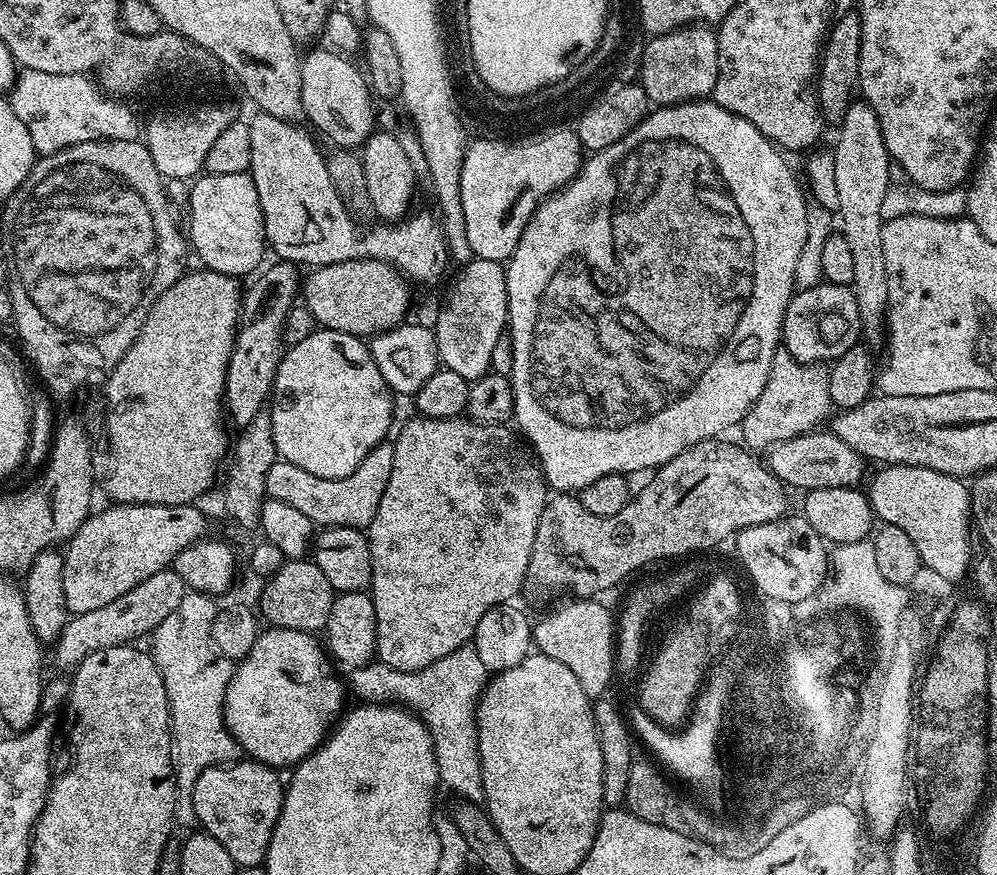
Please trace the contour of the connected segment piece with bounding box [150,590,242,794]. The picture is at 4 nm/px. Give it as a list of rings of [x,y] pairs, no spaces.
[[[187,591],[178,610],[150,636],[150,655],[164,679],[172,715],[176,787],[184,794],[194,790],[194,782],[198,782],[207,768],[237,763],[242,756],[240,743],[229,734],[224,721],[224,699],[232,681],[234,664],[221,654],[212,637],[218,611],[216,604],[217,601],[204,592]]]

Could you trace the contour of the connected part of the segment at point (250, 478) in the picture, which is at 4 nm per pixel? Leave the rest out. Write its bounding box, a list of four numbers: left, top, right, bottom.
[224,411,278,533]

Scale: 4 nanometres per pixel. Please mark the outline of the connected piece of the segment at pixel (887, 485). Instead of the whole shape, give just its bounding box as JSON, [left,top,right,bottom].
[866,464,974,580]

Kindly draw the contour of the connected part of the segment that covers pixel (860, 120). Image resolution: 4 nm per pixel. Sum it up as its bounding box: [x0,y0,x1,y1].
[832,102,894,345]

